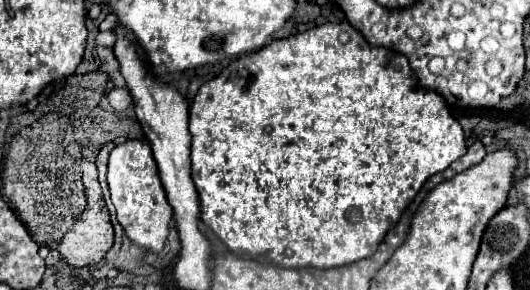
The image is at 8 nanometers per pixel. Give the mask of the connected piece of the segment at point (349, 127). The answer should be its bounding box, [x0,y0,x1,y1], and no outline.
[189,20,467,268]

